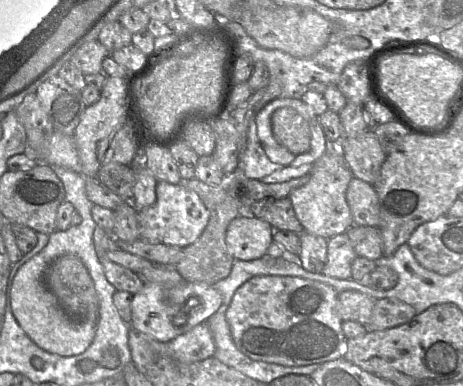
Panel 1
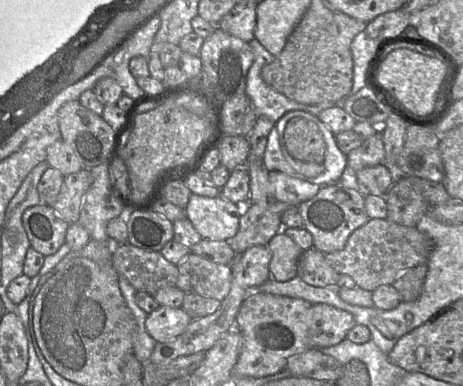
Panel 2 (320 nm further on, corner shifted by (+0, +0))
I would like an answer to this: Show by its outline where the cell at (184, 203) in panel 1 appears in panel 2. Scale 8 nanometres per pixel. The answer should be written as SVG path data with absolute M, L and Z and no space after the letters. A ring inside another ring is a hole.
M190 196L186 217L203 239L230 241L239 229L243 206L222 196Z

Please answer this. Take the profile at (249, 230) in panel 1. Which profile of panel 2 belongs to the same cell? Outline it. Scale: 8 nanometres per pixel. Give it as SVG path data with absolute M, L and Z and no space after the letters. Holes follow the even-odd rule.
M255 245L236 256L232 267L234 280L245 290L258 287L271 278L271 252L267 245Z

